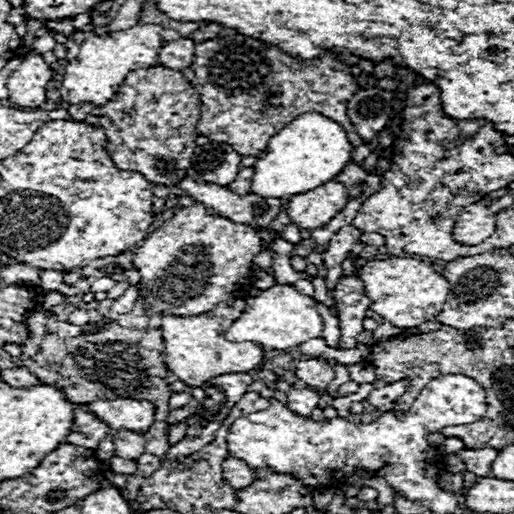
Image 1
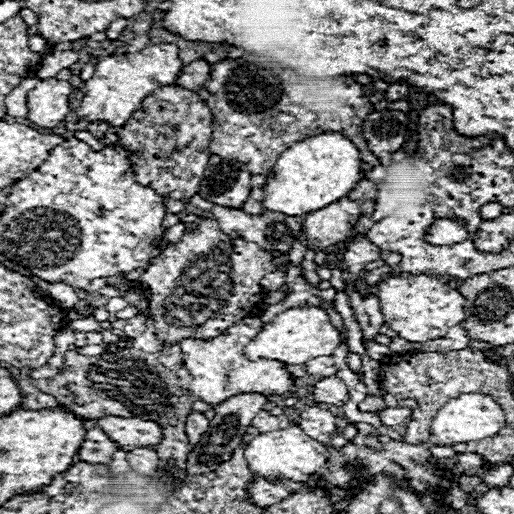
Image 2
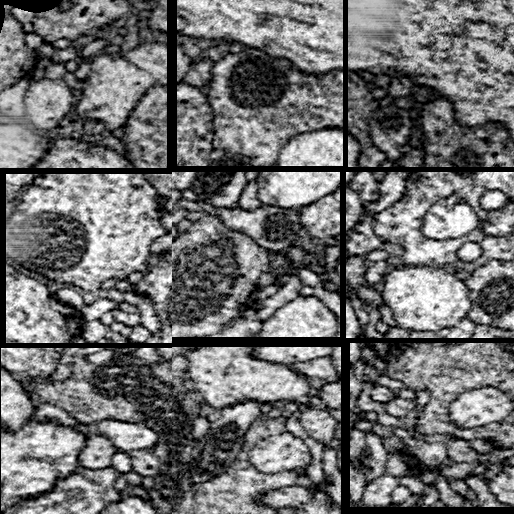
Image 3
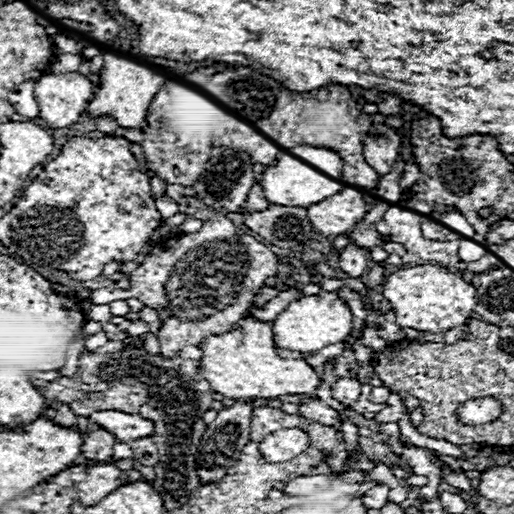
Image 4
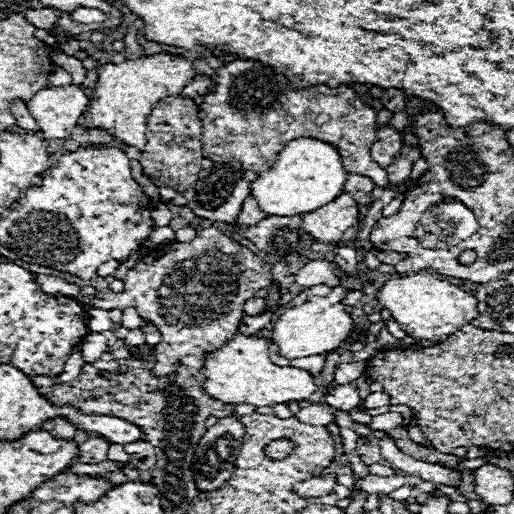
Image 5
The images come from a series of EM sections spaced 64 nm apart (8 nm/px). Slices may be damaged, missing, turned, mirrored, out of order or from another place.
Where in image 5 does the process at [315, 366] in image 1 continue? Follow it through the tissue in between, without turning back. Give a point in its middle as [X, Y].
[344, 397]

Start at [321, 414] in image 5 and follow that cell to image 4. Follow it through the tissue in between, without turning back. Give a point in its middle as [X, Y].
[318, 411]

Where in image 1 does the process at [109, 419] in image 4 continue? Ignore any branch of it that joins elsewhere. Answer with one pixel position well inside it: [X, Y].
[125, 414]

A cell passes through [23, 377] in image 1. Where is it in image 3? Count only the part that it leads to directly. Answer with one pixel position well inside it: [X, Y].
[44, 412]

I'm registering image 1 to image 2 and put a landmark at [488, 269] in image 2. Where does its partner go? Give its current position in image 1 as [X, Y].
[473, 252]

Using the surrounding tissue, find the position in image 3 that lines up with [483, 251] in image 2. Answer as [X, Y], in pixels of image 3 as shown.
[486, 240]

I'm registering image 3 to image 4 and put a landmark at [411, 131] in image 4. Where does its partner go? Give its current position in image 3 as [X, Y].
[422, 117]

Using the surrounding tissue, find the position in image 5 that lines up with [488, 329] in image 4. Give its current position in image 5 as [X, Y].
[484, 335]

